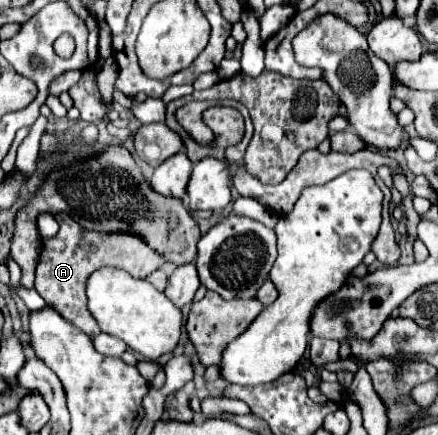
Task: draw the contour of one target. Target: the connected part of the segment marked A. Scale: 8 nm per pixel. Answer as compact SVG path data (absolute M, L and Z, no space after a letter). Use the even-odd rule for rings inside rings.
M57 213L57 223L61 225L59 233L51 239L43 239L43 251L37 263L35 289L49 305L53 305L61 315L65 315L65 319L69 319L75 327L79 327L89 337L93 337L101 333L101 329L87 309L87 297L85 297L87 277L99 267L109 265L109 267L125 269L129 275L143 279L151 271L161 267L165 261L141 237L127 235L127 233L103 235L97 231L87 231L65 213Z

